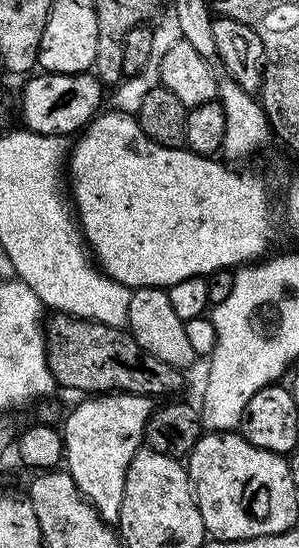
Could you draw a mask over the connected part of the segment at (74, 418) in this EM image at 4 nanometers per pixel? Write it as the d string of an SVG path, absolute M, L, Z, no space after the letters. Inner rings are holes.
M111 392L109 394L94 394L82 398L78 405L65 416L60 424L62 441L66 447L64 453L64 468L69 472L74 485L85 499L94 505L99 516L107 522L118 519L120 502L124 498L124 478L128 474L128 466L146 439L146 427L150 415L156 407L155 401L148 396L138 396L135 392Z

